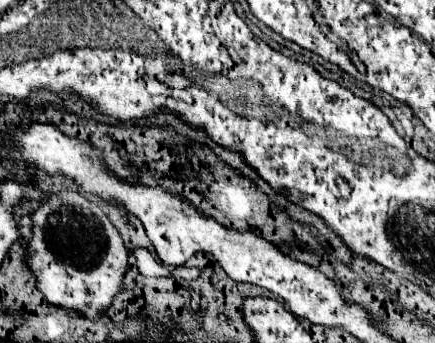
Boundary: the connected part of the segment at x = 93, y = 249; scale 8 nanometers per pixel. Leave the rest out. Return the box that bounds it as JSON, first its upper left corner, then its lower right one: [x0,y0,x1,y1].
[27,188,127,320]

